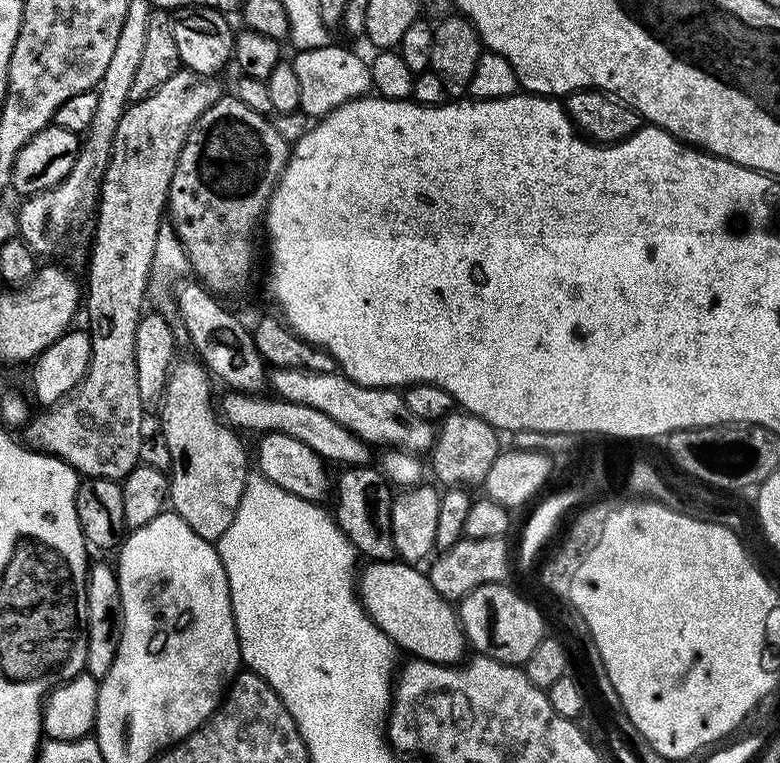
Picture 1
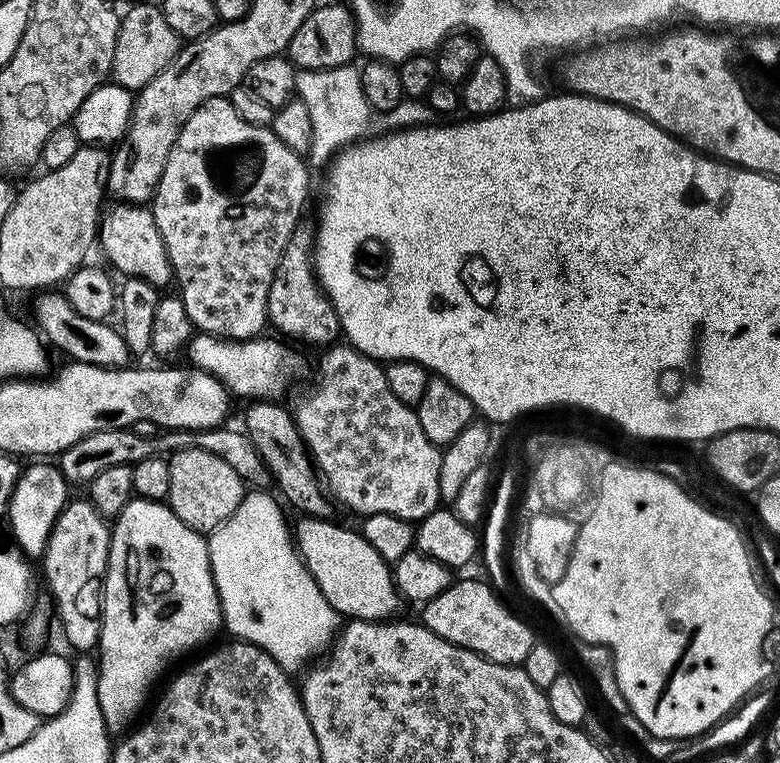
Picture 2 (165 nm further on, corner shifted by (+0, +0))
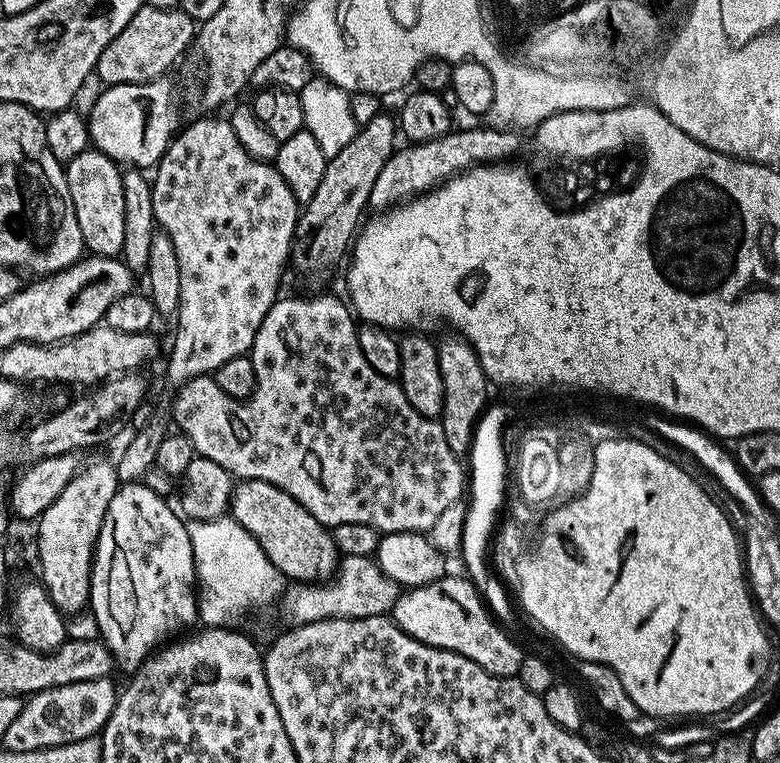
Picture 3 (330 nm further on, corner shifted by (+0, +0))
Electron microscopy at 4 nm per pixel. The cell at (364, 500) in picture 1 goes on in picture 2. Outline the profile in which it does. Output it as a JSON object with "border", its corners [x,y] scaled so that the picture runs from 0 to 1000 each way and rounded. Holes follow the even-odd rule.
{"border":[[[324,526],[319,528],[313,545],[313,565],[326,579],[337,608],[344,613],[345,625],[355,634],[358,649],[386,675],[419,680],[423,675],[422,651],[413,644],[409,625],[395,596],[390,577],[379,561],[378,547],[373,539],[364,537],[353,526]]]}

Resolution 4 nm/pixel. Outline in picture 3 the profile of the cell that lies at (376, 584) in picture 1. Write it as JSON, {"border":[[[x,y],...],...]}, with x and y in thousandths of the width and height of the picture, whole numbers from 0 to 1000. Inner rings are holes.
{"border":[[[308,629],[297,642],[295,675],[328,706],[341,731],[371,761],[404,765],[431,754],[433,725],[424,696],[367,642],[335,629]]]}

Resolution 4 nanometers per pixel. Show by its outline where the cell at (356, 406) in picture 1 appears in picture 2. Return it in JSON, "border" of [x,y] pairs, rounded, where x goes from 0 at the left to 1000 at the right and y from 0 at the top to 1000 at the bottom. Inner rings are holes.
{"border":[[[260,438],[247,439],[246,447],[241,450],[238,467],[242,467],[245,481],[267,488],[274,495],[279,495],[292,507],[292,512],[299,520],[321,519],[324,526],[353,526],[369,509],[369,495],[383,485],[383,477],[372,471],[365,452],[358,444],[338,446],[329,443],[326,446],[286,446],[278,440],[264,440]]]}

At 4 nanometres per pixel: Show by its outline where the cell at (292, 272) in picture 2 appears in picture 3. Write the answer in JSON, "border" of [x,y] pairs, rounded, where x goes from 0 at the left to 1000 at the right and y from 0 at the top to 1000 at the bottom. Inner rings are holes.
{"border":[[[496,149],[481,152],[474,160],[460,164],[456,178],[422,208],[413,239],[408,239],[408,249],[403,249],[403,260],[385,273],[385,283],[379,287],[373,350],[385,356],[415,356],[447,334],[468,282],[465,278],[472,273],[474,249],[479,249],[490,218],[495,218],[505,198],[503,182],[506,178],[510,178],[509,159]]]}

